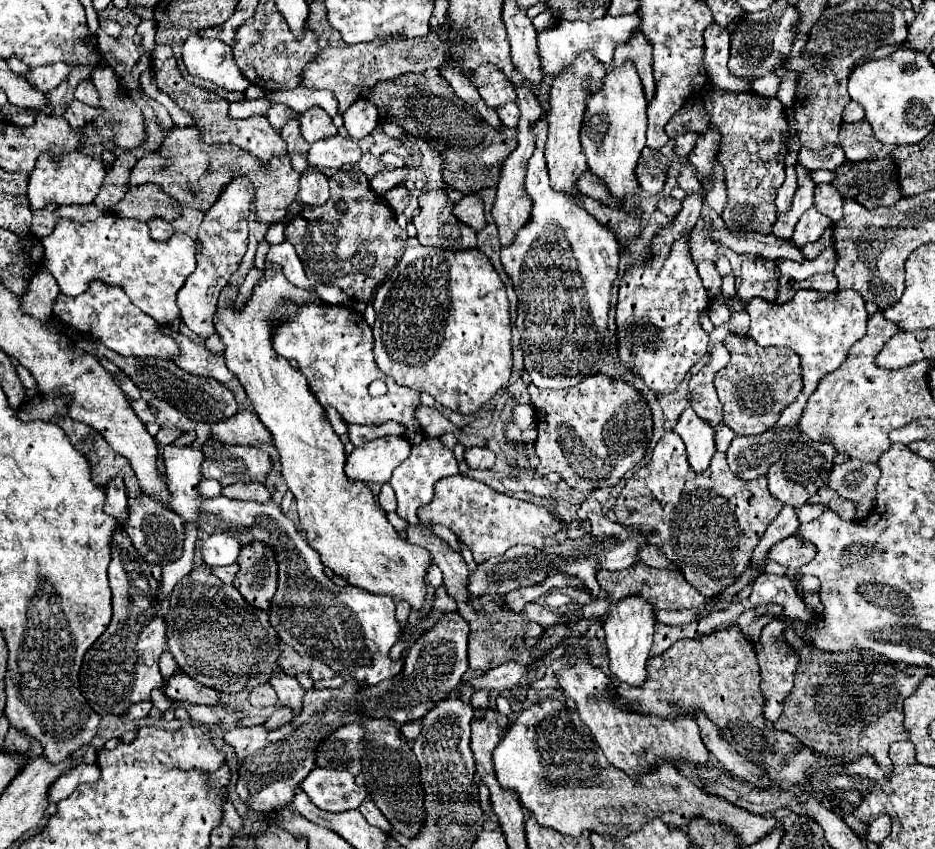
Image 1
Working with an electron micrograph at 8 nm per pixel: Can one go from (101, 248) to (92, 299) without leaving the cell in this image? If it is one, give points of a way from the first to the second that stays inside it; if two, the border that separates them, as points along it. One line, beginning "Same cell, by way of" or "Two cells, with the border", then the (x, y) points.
Two cells, with the border (61, 294), (67, 296), (81, 295), (83, 292), (88, 291), (90, 283), (99, 281), (108, 287), (121, 287), (130, 298), (130, 301), (132, 301)

